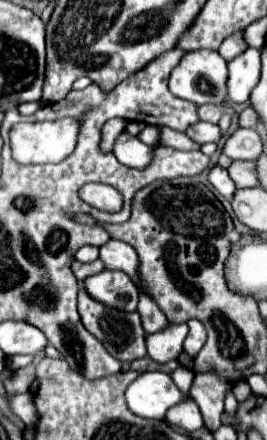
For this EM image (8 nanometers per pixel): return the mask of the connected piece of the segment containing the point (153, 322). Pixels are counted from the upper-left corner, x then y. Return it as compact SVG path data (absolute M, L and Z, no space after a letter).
M140 289L138 313L142 317L142 325L144 325L146 333L158 333L158 331L164 331L166 327L170 327L170 321L166 319L166 315L158 309L158 305L154 305L154 299L150 299L150 295L142 293L142 289Z

